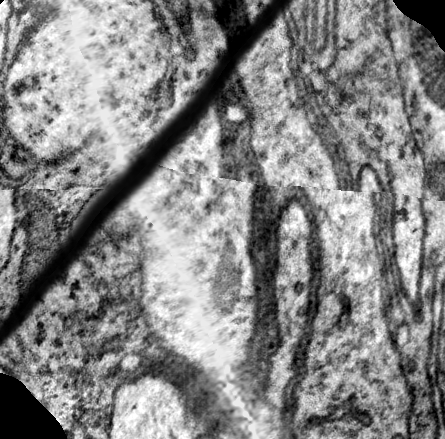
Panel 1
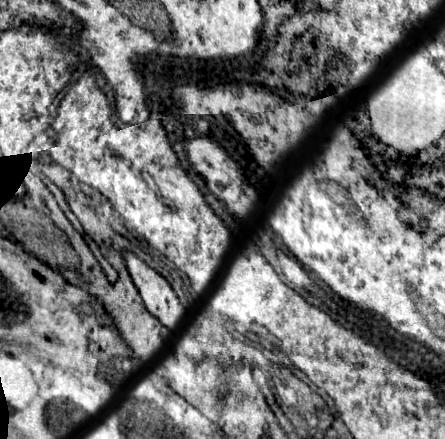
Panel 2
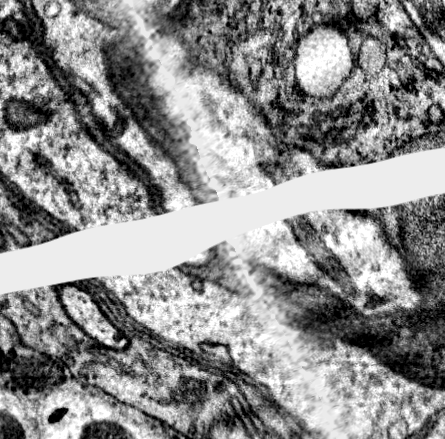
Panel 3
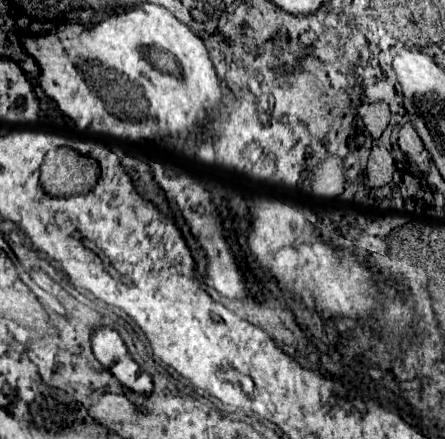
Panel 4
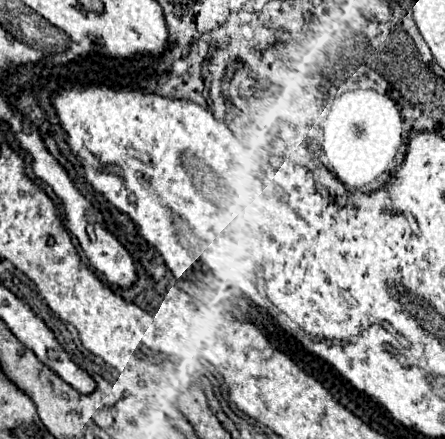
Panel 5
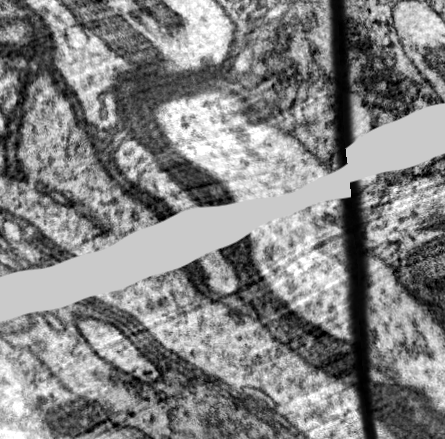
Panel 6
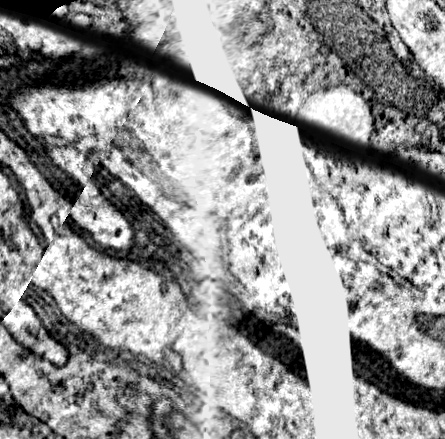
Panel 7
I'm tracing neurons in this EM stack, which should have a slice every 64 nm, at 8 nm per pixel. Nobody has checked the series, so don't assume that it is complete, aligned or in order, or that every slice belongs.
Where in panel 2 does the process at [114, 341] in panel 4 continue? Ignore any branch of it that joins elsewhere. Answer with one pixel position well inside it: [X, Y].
[159, 298]

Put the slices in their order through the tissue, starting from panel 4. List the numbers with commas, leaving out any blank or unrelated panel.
4, 3, 6, 2, 1, 7, 5

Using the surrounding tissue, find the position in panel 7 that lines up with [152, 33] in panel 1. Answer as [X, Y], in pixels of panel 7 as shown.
[413, 272]

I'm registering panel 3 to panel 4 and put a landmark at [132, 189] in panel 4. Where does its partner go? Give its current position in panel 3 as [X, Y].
[94, 132]

